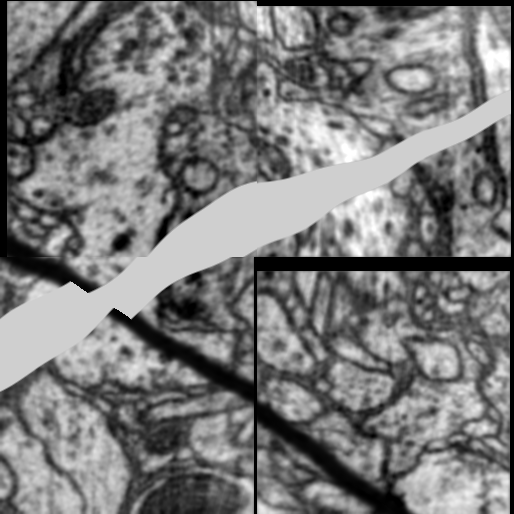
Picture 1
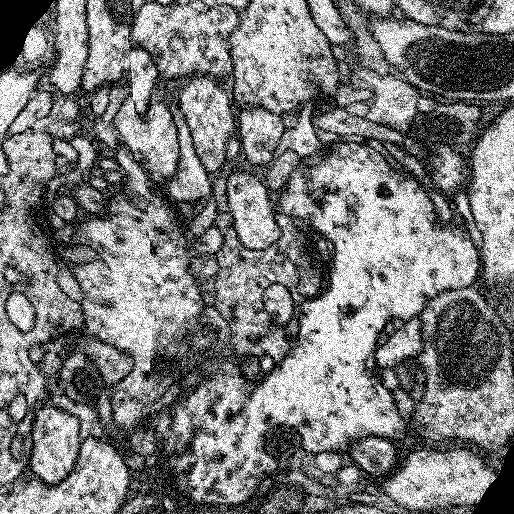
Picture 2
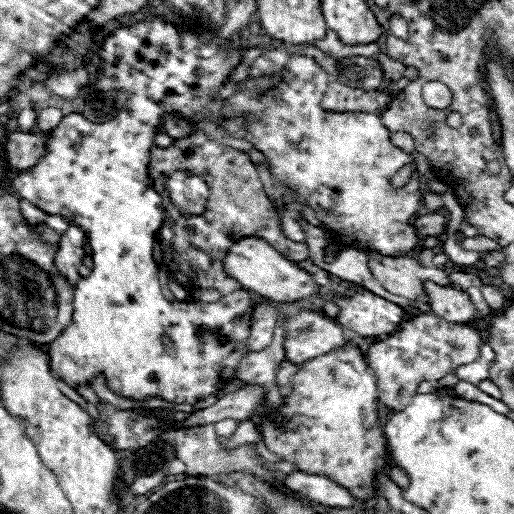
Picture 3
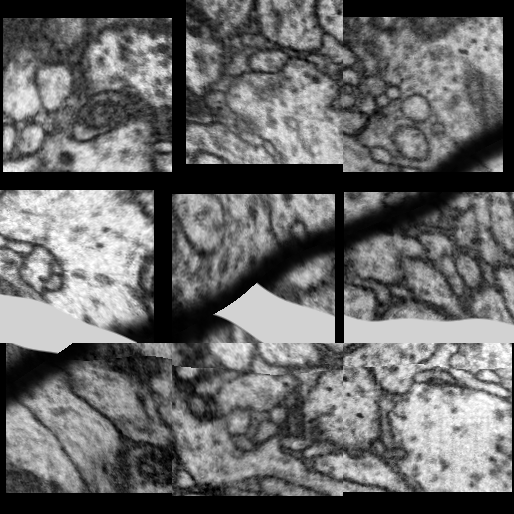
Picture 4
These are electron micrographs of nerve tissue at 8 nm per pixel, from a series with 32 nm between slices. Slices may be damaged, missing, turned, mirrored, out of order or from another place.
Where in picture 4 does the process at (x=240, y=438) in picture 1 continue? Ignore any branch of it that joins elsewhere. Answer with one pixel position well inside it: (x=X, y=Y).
(x=267, y=430)

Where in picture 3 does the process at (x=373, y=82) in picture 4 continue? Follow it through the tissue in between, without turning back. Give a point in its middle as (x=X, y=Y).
(x=394, y=70)

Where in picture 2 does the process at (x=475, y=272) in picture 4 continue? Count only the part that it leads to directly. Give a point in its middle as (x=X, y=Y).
(x=99, y=101)

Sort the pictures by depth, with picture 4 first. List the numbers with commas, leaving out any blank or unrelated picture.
4, 3, 2, 1

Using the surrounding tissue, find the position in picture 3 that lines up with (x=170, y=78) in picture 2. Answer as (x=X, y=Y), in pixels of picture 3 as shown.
(x=418, y=314)

